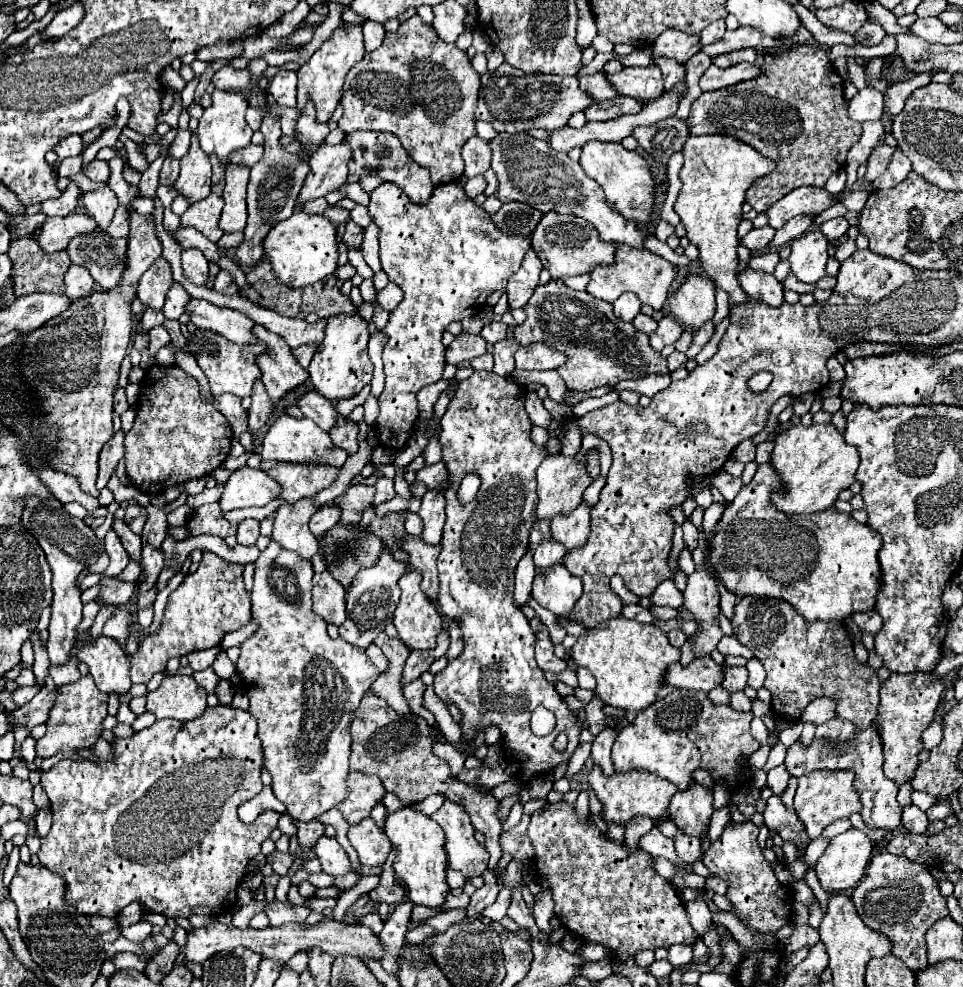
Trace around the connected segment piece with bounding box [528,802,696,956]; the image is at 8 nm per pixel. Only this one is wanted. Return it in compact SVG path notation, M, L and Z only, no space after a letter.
M568 802L534 814L528 828L536 850L534 868L544 874L554 894L554 912L568 930L586 942L604 944L614 956L696 942L682 900L674 884L656 872L652 854L640 848L630 852L624 842L610 840L590 816L580 818Z

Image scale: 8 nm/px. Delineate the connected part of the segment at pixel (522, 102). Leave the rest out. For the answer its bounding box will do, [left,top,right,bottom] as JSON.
[476,64,588,132]

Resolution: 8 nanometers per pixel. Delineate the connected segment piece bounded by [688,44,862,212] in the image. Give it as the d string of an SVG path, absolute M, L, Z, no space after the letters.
M816 44L792 46L768 60L764 68L768 68L768 76L760 76L760 80L704 92L694 100L688 116L692 136L734 136L776 162L776 170L746 192L746 202L756 212L766 212L794 188L824 188L828 176L844 168L848 150L862 136L862 126L852 124L846 116L848 104L842 78L824 48Z

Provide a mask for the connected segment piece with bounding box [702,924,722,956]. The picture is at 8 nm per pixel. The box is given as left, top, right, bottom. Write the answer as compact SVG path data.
M716 924L704 934L704 944L710 948L710 952L712 954L718 954L718 956L722 956L722 950L720 950L720 936L718 936L718 932L716 932Z

